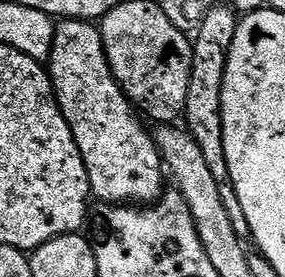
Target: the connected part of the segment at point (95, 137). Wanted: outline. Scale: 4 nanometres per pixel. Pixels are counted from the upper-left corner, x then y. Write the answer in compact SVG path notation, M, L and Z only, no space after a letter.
M63 21L58 24L57 30L55 32L55 43L51 47L51 57L49 60L49 74L51 77L51 86L54 87L55 89L55 100L59 102L59 108L62 109L63 111L63 116L65 117L65 121L69 125L69 129L73 133L73 139L77 141L77 148L81 151L81 157L84 159L84 165L85 169L88 171L88 179L91 182L91 194L94 196L95 199L104 199L104 204L107 205L123 205L126 204L128 201L135 201L131 199L140 199L141 202L143 203L151 203L154 201L155 198L158 197L159 194L162 193L163 191L163 171L165 175L165 164L159 154L159 149L156 143L156 140L153 138L151 139L151 135L149 132L146 131L145 128L142 127L141 124L138 123L137 120L135 120L135 115L131 110L133 110L133 104L130 99L127 98L126 95L123 93L123 88L120 87L118 81L115 79L114 73L111 71L111 66L109 65L109 61L107 60L107 54L105 53L105 49L103 48L103 36L101 34L100 28L98 26L92 25L90 22L87 21Z

